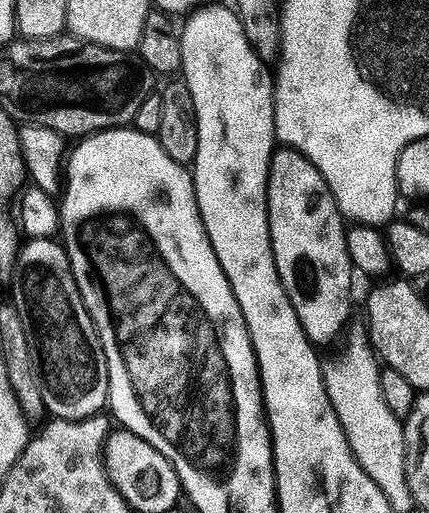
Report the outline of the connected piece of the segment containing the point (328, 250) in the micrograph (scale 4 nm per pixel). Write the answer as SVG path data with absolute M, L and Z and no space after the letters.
M275 150L270 159L266 208L276 269L304 333L318 349L338 338L339 342L352 323L350 298L356 270L346 244L347 224L320 169L299 151Z

